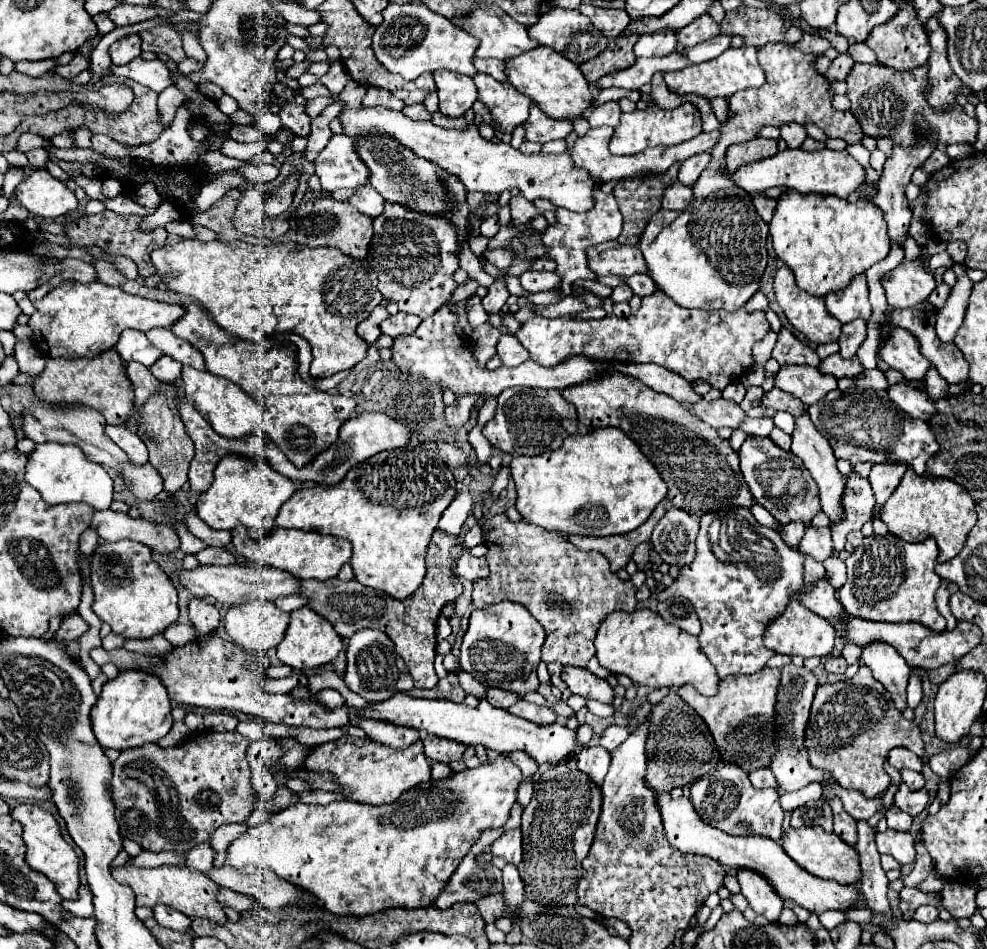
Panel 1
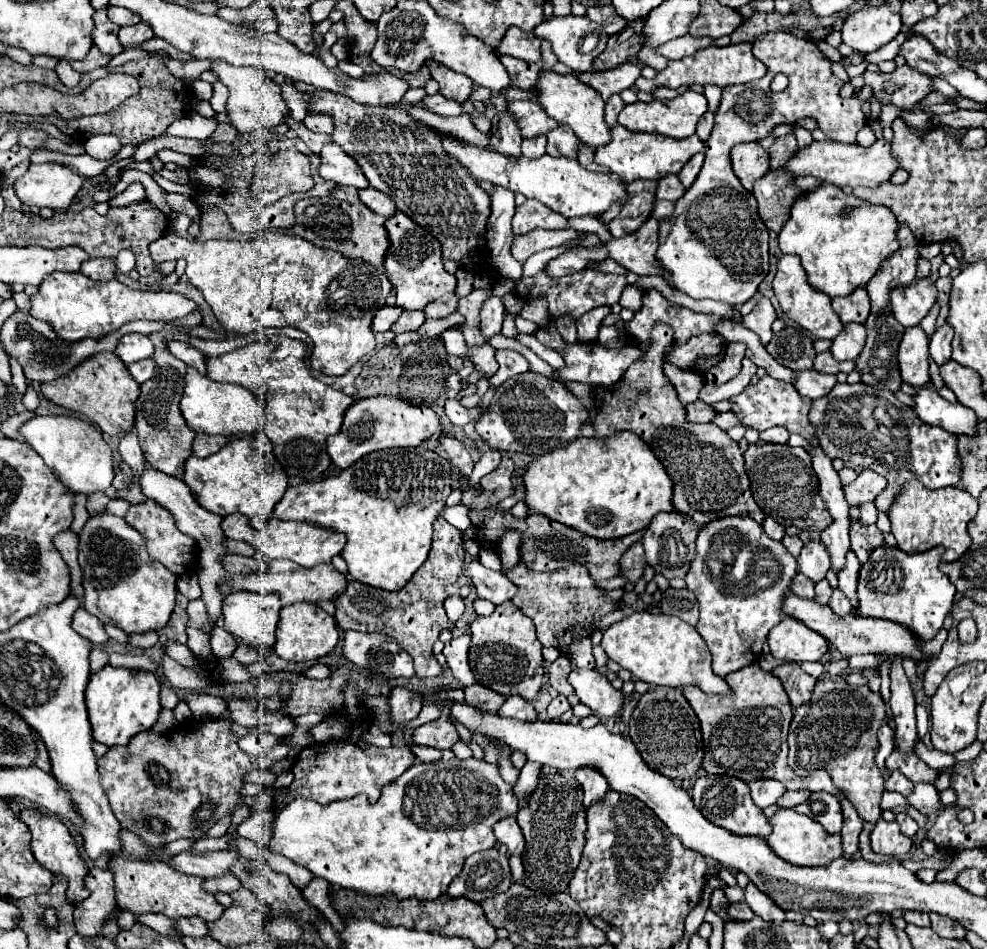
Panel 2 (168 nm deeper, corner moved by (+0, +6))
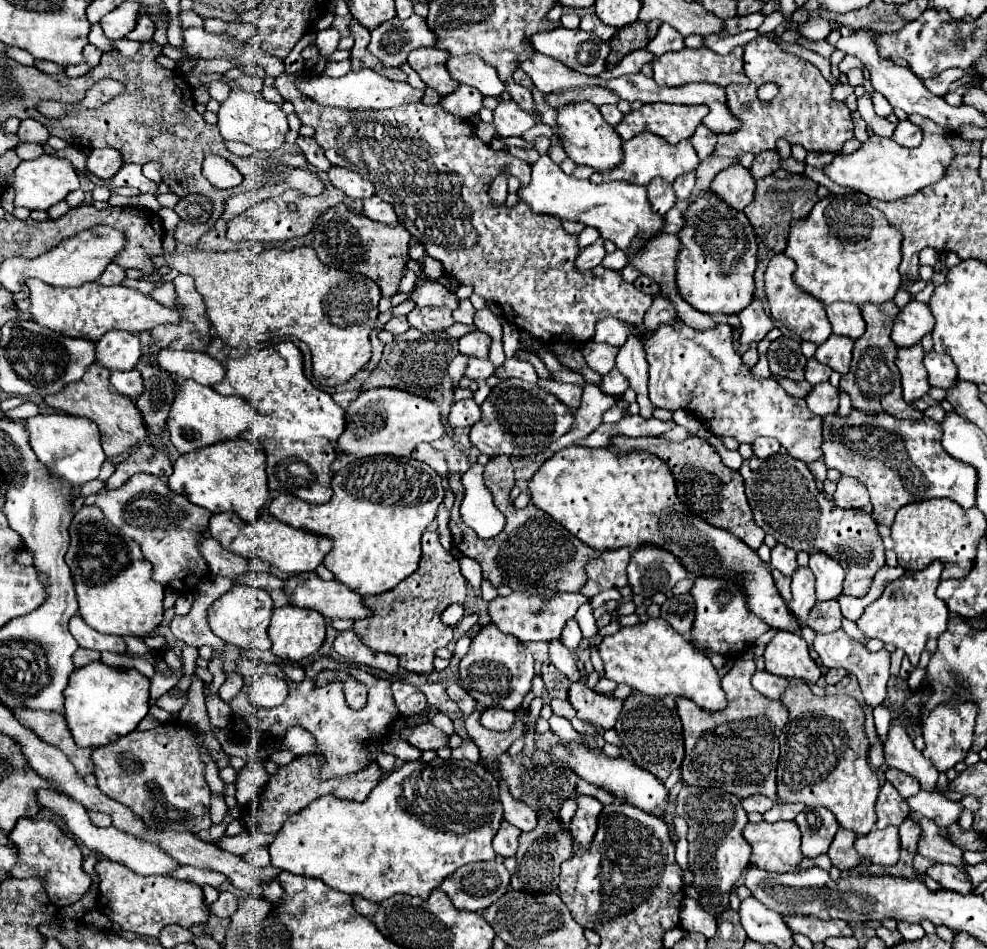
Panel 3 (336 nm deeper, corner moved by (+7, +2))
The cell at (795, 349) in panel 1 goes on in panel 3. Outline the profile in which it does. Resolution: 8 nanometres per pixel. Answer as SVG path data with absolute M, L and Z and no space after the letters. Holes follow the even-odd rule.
M781 336L773 340L767 350L767 360L769 360L769 370L773 376L783 376L791 380L805 378L807 358L803 358L801 344L795 338Z

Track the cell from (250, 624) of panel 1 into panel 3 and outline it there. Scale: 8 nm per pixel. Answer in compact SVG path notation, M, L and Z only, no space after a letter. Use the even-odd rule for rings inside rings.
M233 584L229 592L225 592L207 614L209 628L213 634L223 638L229 644L235 644L239 648L255 648L255 650L271 650L271 640L267 636L269 618L273 614L273 600L271 596L261 588L251 588L243 584Z

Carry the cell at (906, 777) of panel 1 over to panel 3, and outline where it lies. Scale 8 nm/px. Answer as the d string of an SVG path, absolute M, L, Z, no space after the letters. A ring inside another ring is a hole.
M885 782L877 796L875 812L877 812L877 828L899 826L907 818L909 806L905 798L899 798L899 792L895 790L895 786L891 786L891 782Z

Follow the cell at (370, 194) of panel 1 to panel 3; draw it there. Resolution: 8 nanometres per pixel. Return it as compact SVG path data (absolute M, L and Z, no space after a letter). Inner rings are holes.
M371 196L371 198L363 198L363 214L371 220L377 220L377 222L385 222L385 224L395 224L397 222L397 216L395 216L395 210L391 204L379 200L377 196Z

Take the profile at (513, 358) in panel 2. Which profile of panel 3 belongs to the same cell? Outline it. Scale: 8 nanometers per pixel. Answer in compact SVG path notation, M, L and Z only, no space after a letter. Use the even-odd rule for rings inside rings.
M507 358L499 368L495 368L495 376L499 380L521 378L521 380L531 382L531 384L537 382L537 372L535 372L533 364L527 360L519 360L519 358Z

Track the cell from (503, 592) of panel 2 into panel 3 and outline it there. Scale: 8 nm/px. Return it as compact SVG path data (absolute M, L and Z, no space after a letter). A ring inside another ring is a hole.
M513 592L511 596L497 596L495 600L491 600L489 616L503 632L517 636L521 642L539 642L539 640L549 642L549 640L555 640L561 636L565 622L575 616L575 612L579 610L581 604L587 604L587 602L591 602L591 598L587 598L581 592L575 592L575 594L563 592L551 600L541 600L539 596Z

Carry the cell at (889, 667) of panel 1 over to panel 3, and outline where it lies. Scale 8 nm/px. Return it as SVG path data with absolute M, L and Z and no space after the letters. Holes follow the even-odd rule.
M903 716L893 718L893 722L889 726L889 734L887 734L887 740L883 744L883 758L885 758L887 766L915 776L923 784L923 790L933 790L935 788L939 772L913 746L913 740L909 738L909 734L905 730Z

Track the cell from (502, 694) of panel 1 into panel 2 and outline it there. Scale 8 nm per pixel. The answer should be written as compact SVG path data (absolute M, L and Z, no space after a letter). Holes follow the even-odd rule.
M480 684L466 686L464 694L466 694L466 704L478 710L488 710L488 712L498 712L498 706L502 706L502 702L506 700L500 694L494 694L494 690L486 690Z

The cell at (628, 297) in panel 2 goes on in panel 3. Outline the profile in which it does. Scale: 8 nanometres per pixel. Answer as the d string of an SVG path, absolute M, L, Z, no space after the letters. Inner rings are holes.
M629 334L627 342L617 354L617 364L615 368L629 380L631 388L637 392L637 404L639 404L639 414L643 418L649 418L653 412L653 406L647 398L647 360L643 354L643 342L639 334Z

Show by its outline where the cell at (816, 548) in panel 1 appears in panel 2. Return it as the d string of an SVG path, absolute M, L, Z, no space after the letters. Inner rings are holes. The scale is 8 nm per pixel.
M810 542L802 548L800 556L798 556L798 570L808 576L814 584L826 578L826 572L830 568L830 560L826 558L826 550L822 550L822 546L818 546L816 542Z

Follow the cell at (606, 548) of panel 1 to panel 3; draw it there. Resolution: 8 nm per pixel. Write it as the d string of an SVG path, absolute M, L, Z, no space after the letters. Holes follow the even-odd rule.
M495 456L489 460L489 464L485 466L485 486L491 490L493 500L497 510L503 512L503 516L507 518L507 524L503 528L503 532L495 538L483 540L475 534L473 528L469 528L461 514L459 514L459 506L461 506L461 498L463 498L463 484L461 478L455 474L449 478L449 486L455 492L455 506L451 510L451 520L449 520L449 528L453 534L453 542L459 548L461 554L475 558L481 568L483 568L483 576L487 580L493 582L493 586L497 584L509 584L513 590L523 590L523 588L531 588L531 586L551 586L557 588L559 592L577 592L583 588L583 582L587 582L587 572L583 572L583 566L587 566L587 562L591 558L599 558L599 550L591 550L587 544L579 542L579 538L575 538L571 532L567 532L563 526L559 526L553 518L549 518L543 510L531 506L525 506L523 510L515 510L513 504L509 502L509 492L513 490L515 482L513 482L513 466L509 462L509 456Z

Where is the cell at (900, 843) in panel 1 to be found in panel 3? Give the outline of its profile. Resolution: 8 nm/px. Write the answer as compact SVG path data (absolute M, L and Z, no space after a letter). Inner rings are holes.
M889 826L885 830L871 830L865 836L859 836L855 840L855 850L867 858L873 864L881 864L881 866L893 866L899 860L899 834L895 826Z

